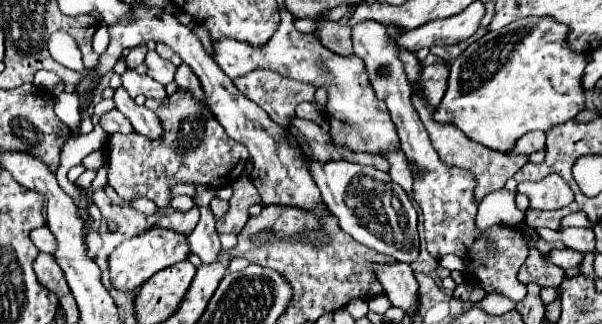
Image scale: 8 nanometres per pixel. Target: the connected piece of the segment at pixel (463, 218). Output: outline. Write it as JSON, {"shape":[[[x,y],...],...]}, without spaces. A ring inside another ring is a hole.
{"shape":[[[361,21],[361,23],[355,23],[351,27],[351,39],[353,39],[353,51],[365,61],[365,67],[369,71],[369,79],[373,83],[373,89],[377,91],[377,97],[383,99],[393,115],[393,121],[397,123],[397,133],[399,133],[399,139],[401,139],[401,149],[405,151],[405,155],[415,161],[419,167],[421,167],[421,177],[415,179],[415,201],[419,203],[421,211],[423,211],[423,217],[425,217],[425,239],[427,239],[427,249],[433,257],[443,257],[447,253],[455,253],[459,255],[465,263],[467,263],[467,269],[473,273],[475,281],[487,291],[487,293],[501,293],[513,301],[523,301],[523,297],[527,295],[527,287],[523,283],[519,283],[517,279],[517,271],[519,267],[525,263],[527,259],[527,243],[523,241],[523,235],[519,229],[515,227],[507,227],[507,225],[495,225],[491,227],[489,231],[479,231],[475,227],[475,213],[477,213],[477,203],[473,203],[473,175],[469,175],[467,171],[463,169],[457,169],[457,167],[447,167],[439,161],[431,141],[429,141],[429,135],[417,115],[417,111],[413,109],[409,97],[411,97],[411,91],[409,91],[409,83],[407,83],[407,75],[401,67],[401,61],[397,59],[397,49],[395,45],[389,41],[387,37],[387,31],[385,31],[385,25],[383,23],[377,23],[377,21]],[[487,243],[493,243],[497,247],[495,253],[487,251]]]}

